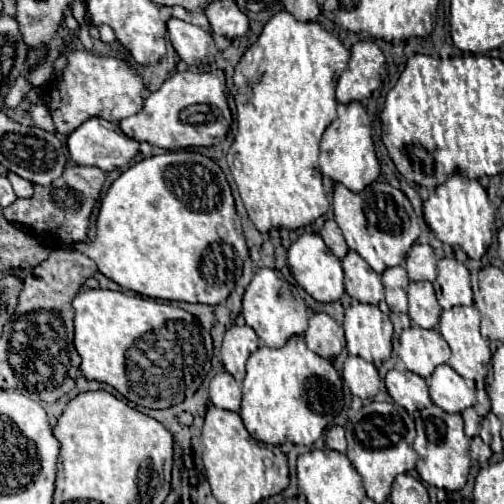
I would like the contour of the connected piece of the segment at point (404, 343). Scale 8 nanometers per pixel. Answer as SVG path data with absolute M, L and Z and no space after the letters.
M410 326L400 334L398 356L410 372L428 378L436 366L448 362L450 346L440 332Z

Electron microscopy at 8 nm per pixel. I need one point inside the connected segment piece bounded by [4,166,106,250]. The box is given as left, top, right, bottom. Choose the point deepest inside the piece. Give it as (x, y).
(57, 215)

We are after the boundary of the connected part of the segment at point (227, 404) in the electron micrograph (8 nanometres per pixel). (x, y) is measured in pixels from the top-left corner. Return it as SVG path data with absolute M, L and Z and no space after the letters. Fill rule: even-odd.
M218 372L210 382L210 400L216 408L238 412L242 400L240 384L228 372Z

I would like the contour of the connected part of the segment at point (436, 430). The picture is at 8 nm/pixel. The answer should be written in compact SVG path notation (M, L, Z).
M428 406L420 412L424 422L424 432L418 434L414 442L414 450L420 454L416 462L416 472L426 484L444 490L460 490L466 484L466 476L470 470L470 438L464 434L464 422L460 414L446 414L438 406Z

